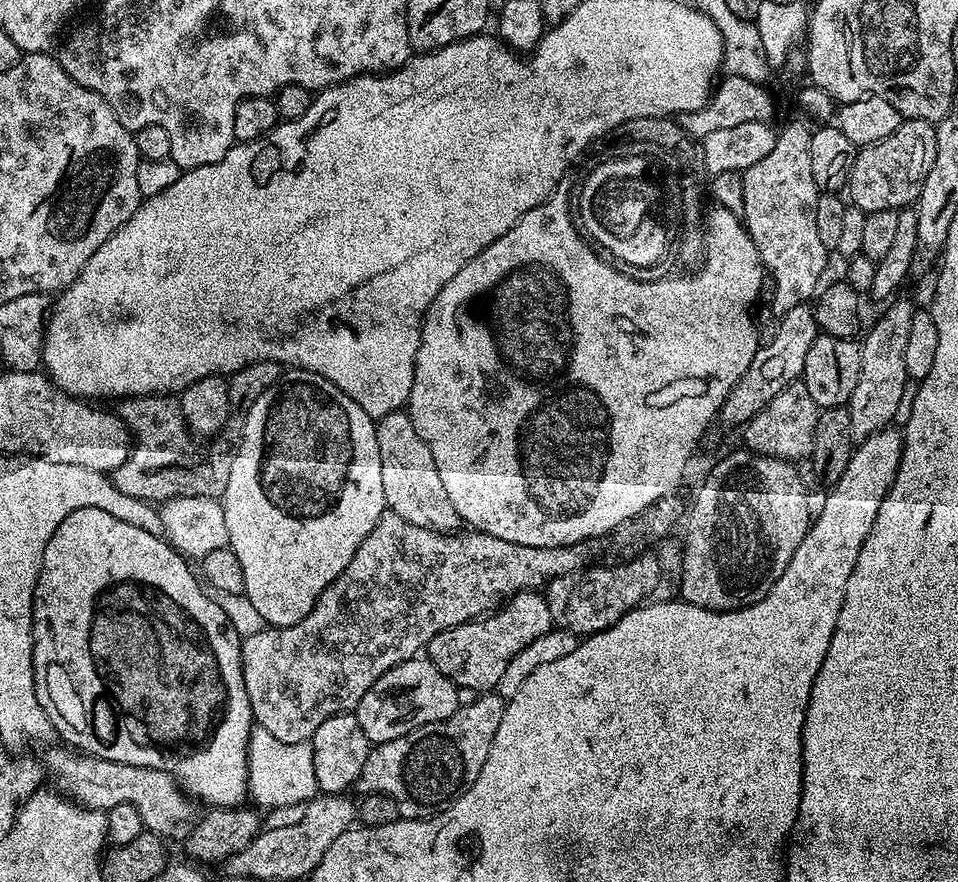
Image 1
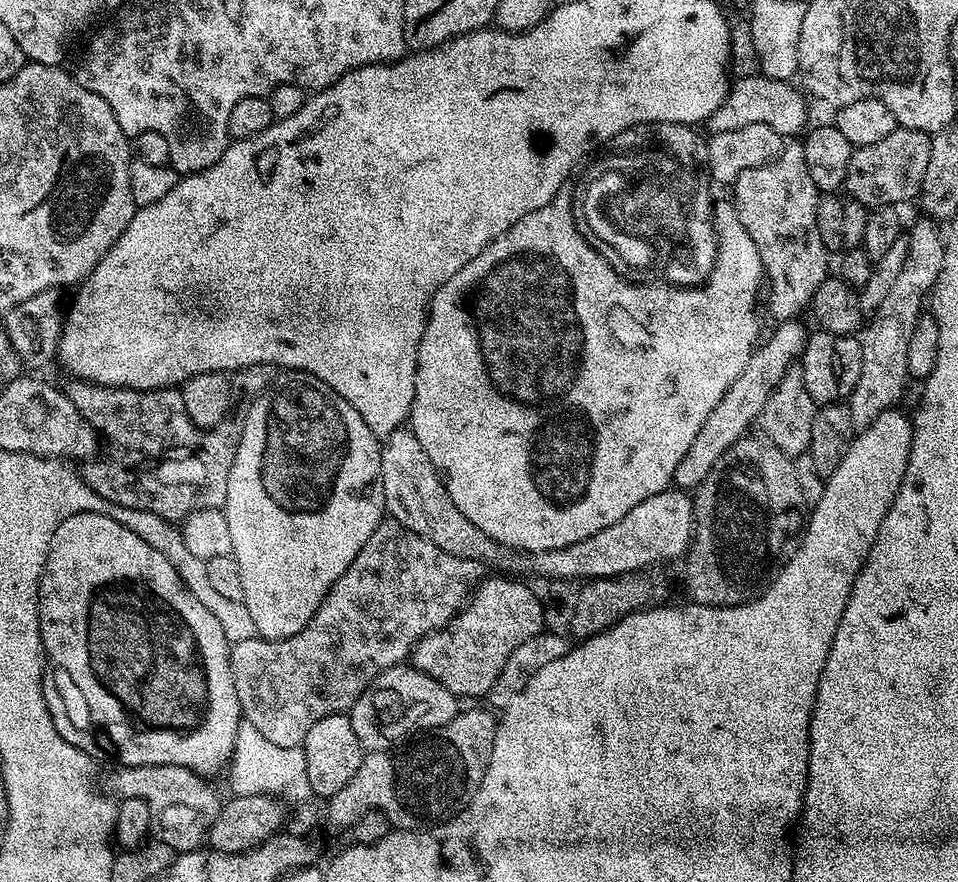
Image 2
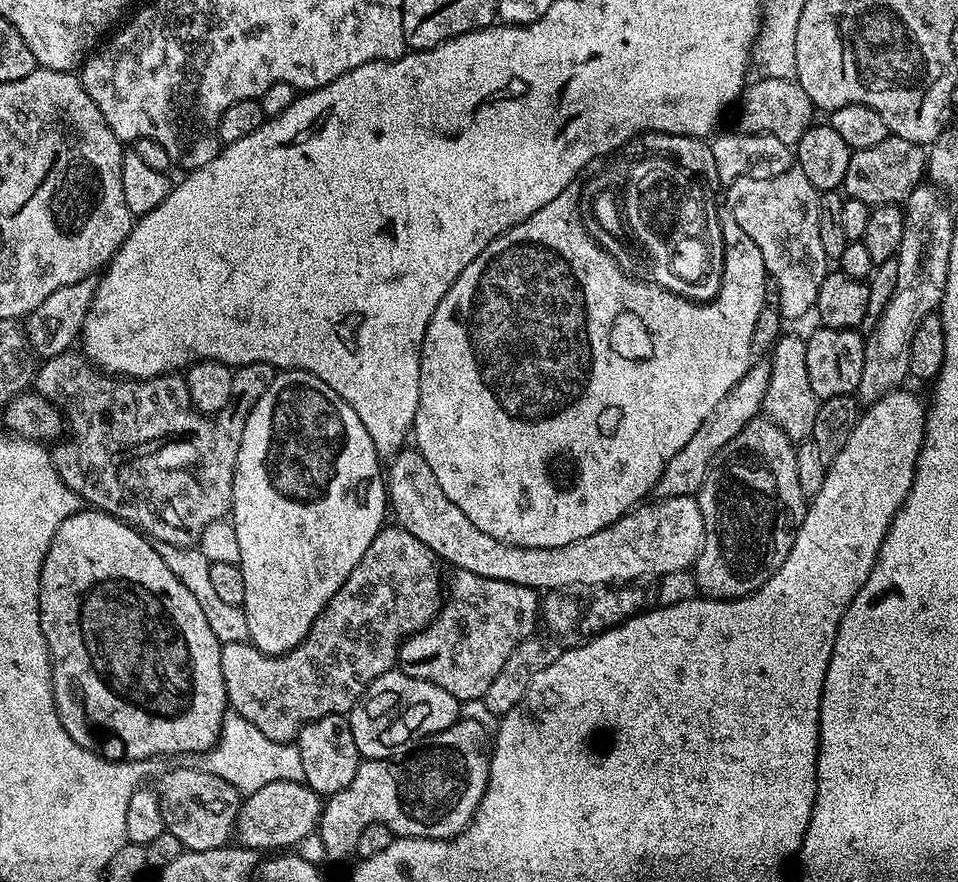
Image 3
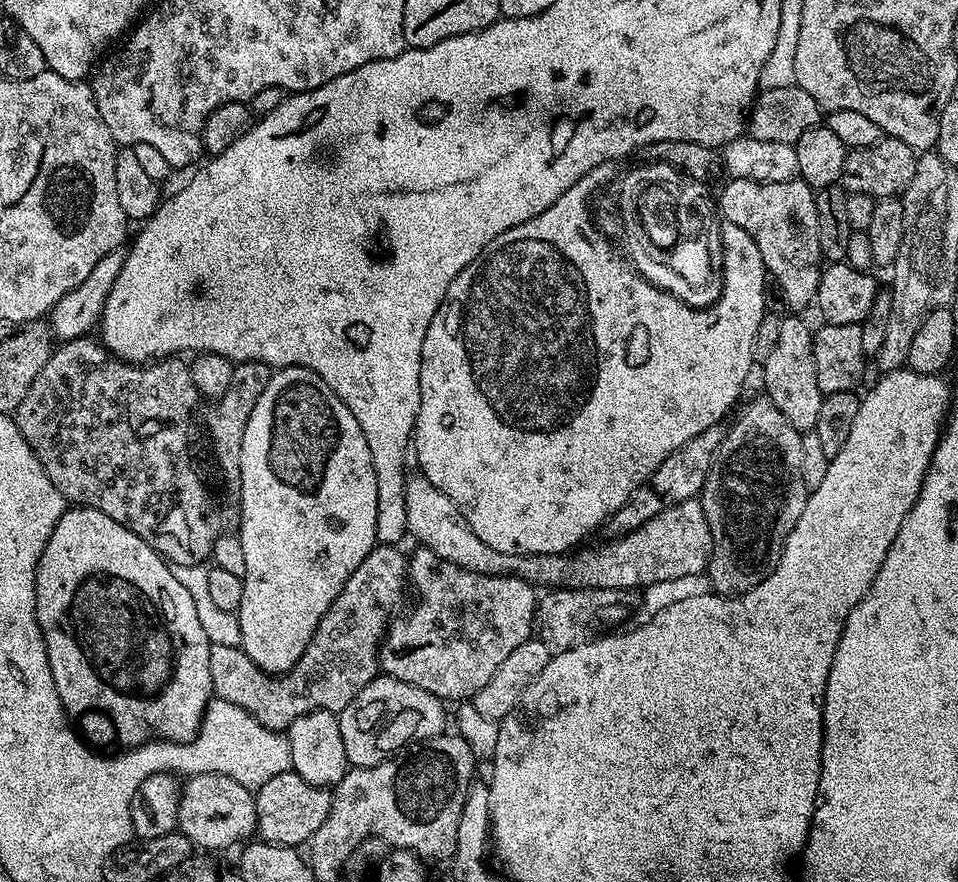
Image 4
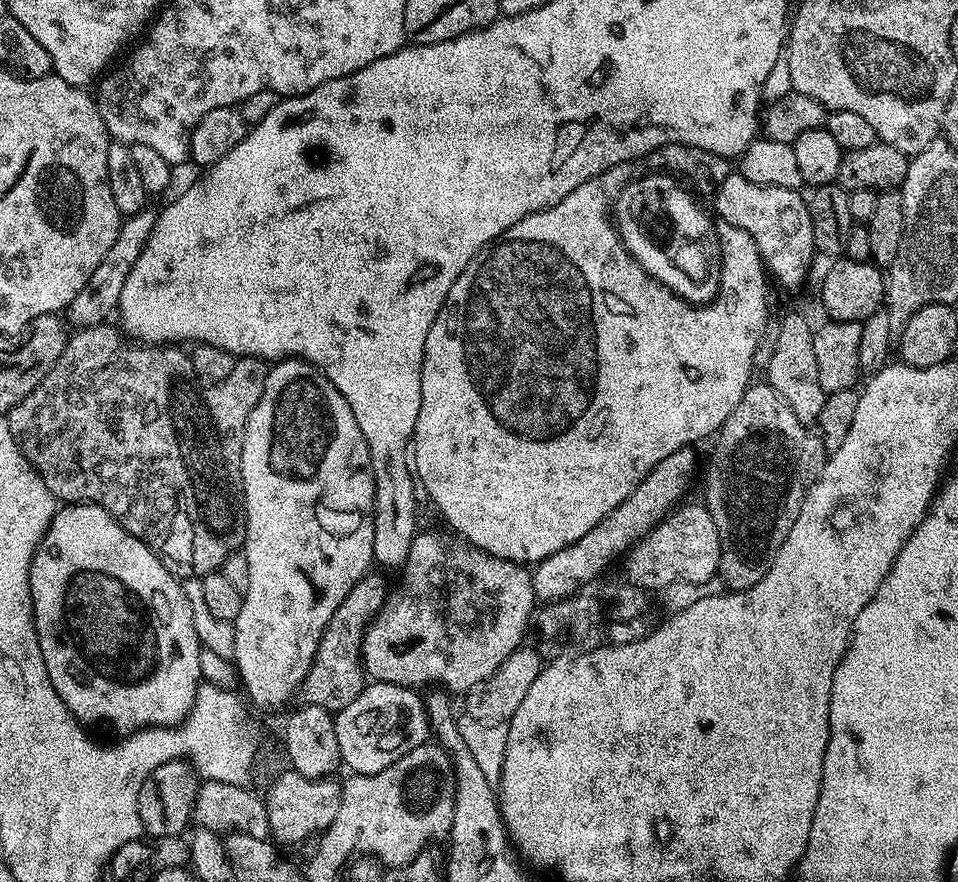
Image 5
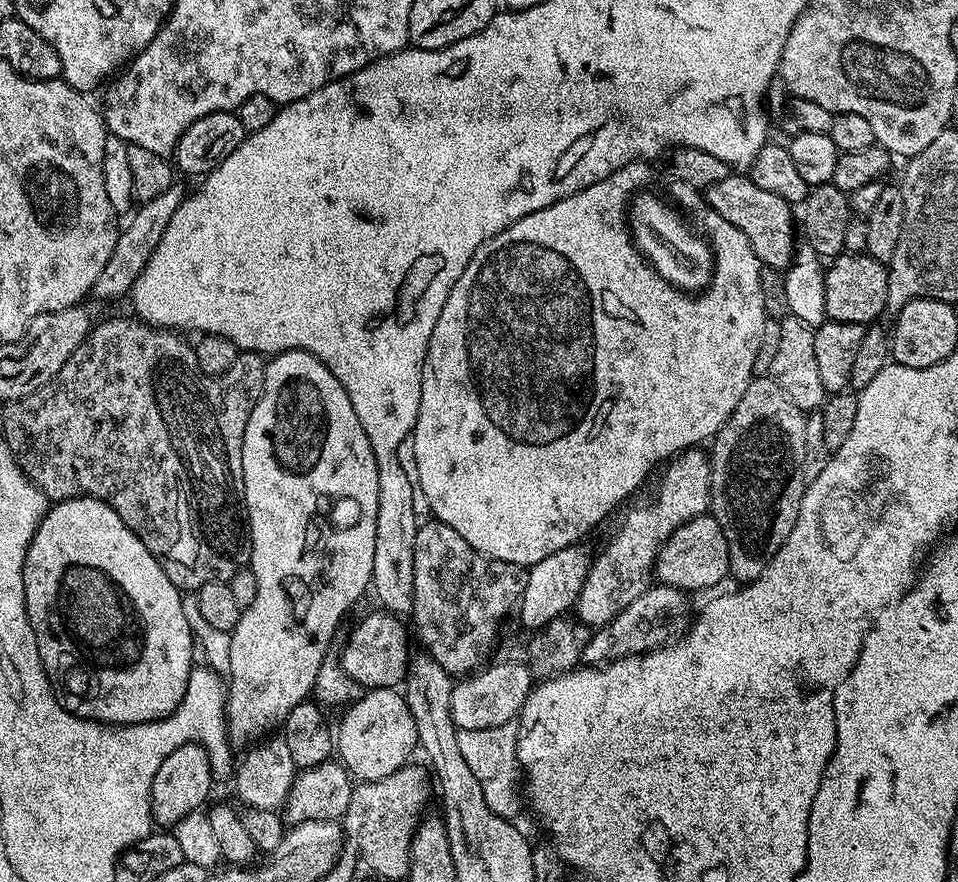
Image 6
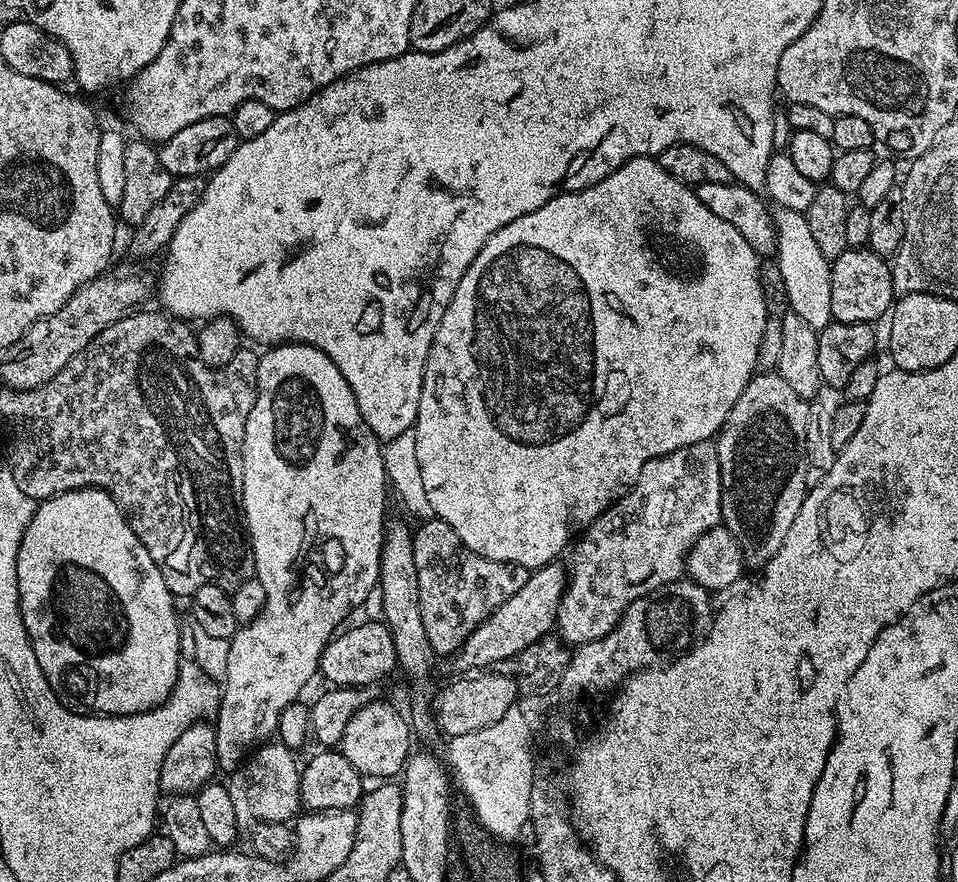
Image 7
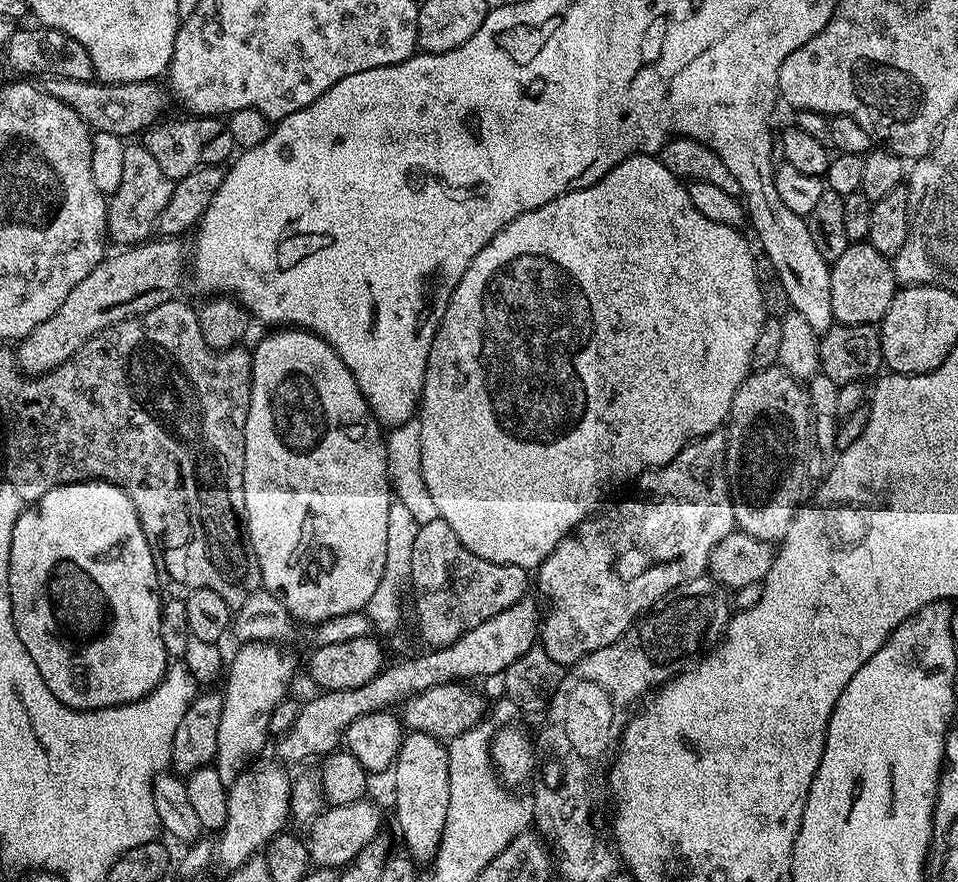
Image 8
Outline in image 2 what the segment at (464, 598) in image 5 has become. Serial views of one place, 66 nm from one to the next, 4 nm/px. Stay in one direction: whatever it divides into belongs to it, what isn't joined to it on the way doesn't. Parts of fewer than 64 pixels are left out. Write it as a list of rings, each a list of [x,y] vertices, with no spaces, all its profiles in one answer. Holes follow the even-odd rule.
[[[492,576],[489,580],[488,577],[481,579],[474,589],[474,595],[449,624],[417,642],[410,657],[411,667],[422,670],[430,678],[442,682],[442,686],[446,686],[446,690],[450,690],[458,698],[487,697],[490,686],[494,686],[494,678],[498,678],[498,674],[502,674],[502,666],[506,666],[506,658],[510,658],[510,654],[514,654],[514,650],[518,650],[522,642],[534,638],[534,634],[543,632],[546,628],[541,598],[539,600],[522,581],[518,580],[520,578],[512,579],[516,580],[507,580],[504,576]]]

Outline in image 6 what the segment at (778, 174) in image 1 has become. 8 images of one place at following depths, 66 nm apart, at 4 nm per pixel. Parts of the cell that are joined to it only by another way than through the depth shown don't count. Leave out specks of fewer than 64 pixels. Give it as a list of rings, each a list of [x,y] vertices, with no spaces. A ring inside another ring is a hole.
[[[730,174],[722,178],[722,182],[714,182],[706,190],[706,199],[726,222],[738,226],[746,238],[750,238],[750,246],[754,246],[754,254],[765,269],[787,269],[792,263],[792,256],[798,247],[798,224],[792,221],[793,205],[778,194],[770,194],[770,190],[762,190],[748,174]]]

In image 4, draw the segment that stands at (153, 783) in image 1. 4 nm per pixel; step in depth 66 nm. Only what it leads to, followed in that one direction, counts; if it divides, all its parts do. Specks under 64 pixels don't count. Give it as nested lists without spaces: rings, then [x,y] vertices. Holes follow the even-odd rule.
[[[207,770],[197,771],[188,778],[180,789],[176,826],[197,849],[235,849],[251,837],[248,835],[256,832],[256,797],[253,789],[242,786],[242,782],[234,782],[234,778],[226,778],[226,774],[214,774]]]

